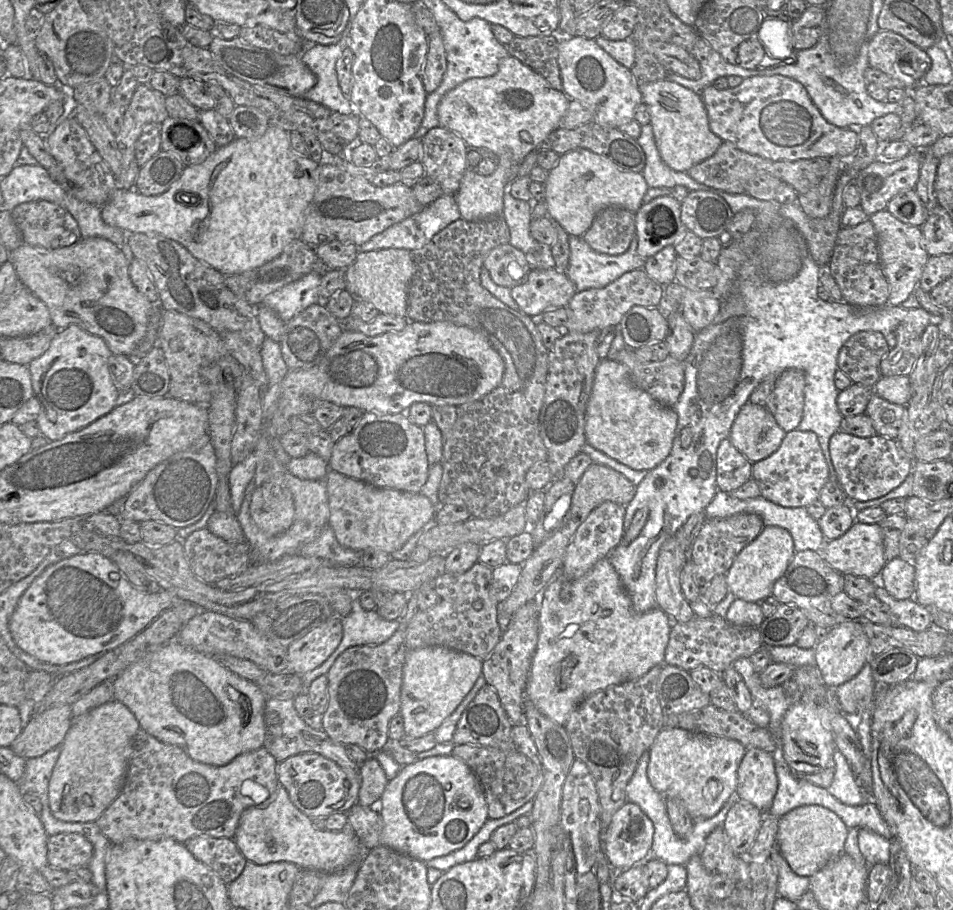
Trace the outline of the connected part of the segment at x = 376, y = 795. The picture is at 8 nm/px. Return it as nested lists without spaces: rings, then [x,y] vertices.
[[[369,757],[360,767],[362,784],[358,803],[366,807],[377,807],[390,782],[376,757]]]

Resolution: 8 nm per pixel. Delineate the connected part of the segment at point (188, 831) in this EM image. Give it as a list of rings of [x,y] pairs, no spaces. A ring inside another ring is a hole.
[[[140,729],[133,742],[125,784],[95,823],[112,844],[165,838],[185,844],[198,836],[233,839],[242,813],[254,806],[250,788],[264,787],[269,796],[277,791],[277,766],[265,746],[240,754],[224,766],[199,763],[180,747],[163,743]]]

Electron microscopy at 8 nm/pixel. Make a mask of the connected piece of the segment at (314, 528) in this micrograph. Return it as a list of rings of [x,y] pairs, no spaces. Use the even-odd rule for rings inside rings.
[[[284,472],[284,480],[290,490],[295,506],[294,520],[290,528],[284,533],[268,537],[253,522],[250,516],[250,503],[255,489],[254,479],[245,489],[241,508],[236,518],[250,547],[253,563],[273,562],[286,555],[297,555],[303,545],[313,541],[321,531],[329,525],[329,508],[327,503],[326,479],[302,480],[295,475]]]

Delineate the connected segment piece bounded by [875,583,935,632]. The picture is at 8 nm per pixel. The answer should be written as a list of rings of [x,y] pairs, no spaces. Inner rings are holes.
[[[877,583],[876,586],[875,598],[889,606],[901,627],[915,632],[923,632],[935,625],[926,607],[917,603],[915,599],[898,600],[893,598],[880,583]]]

